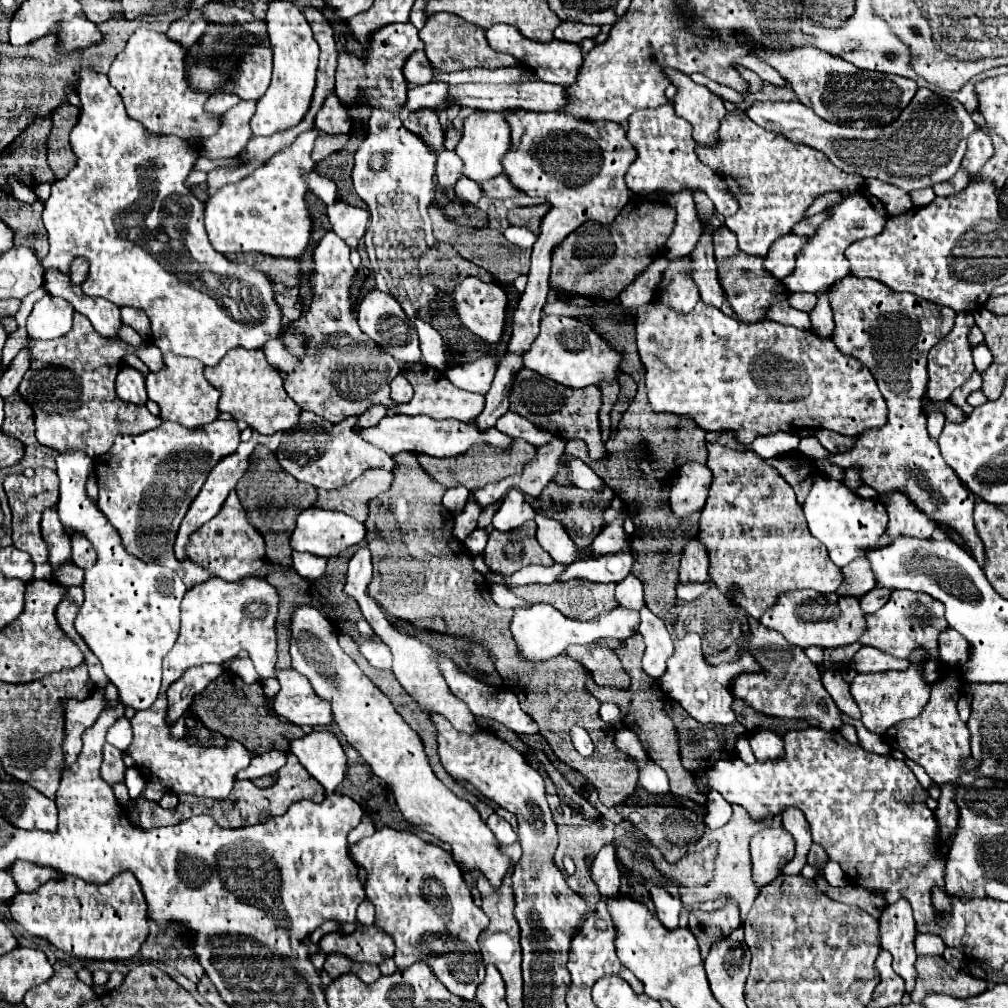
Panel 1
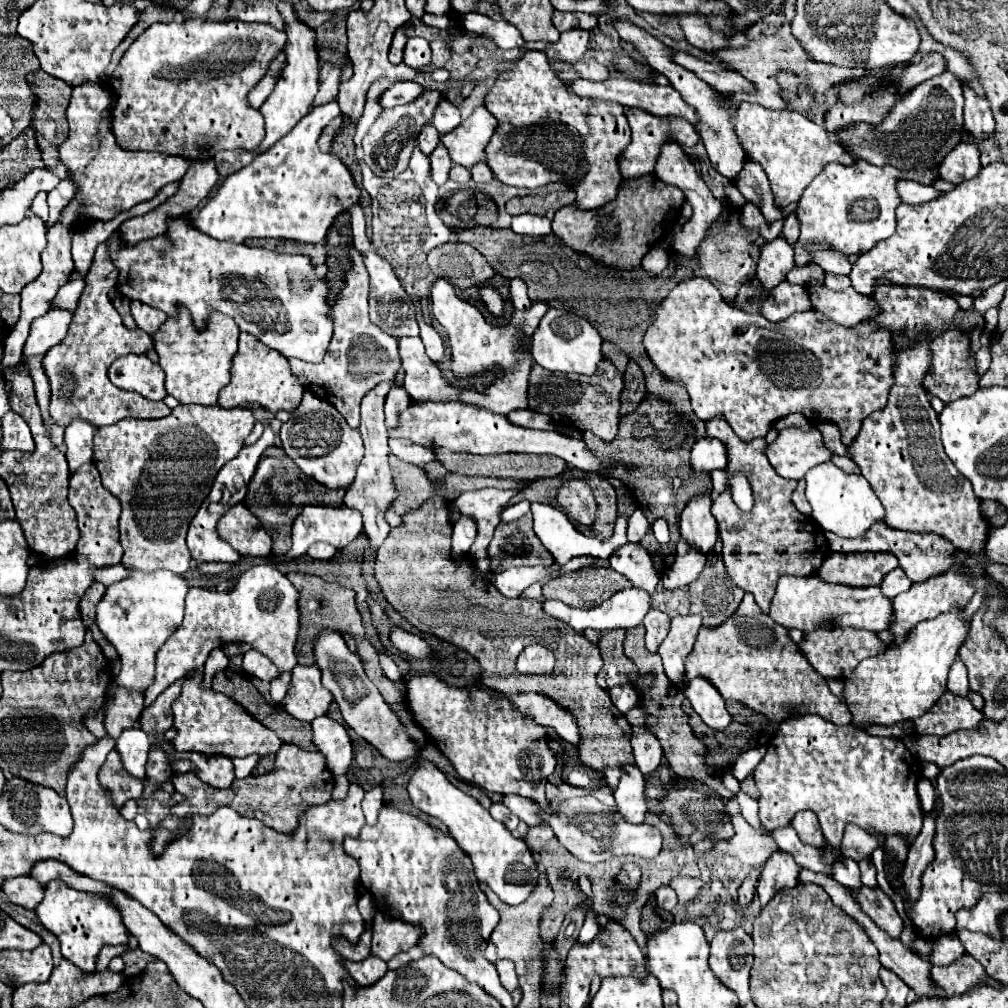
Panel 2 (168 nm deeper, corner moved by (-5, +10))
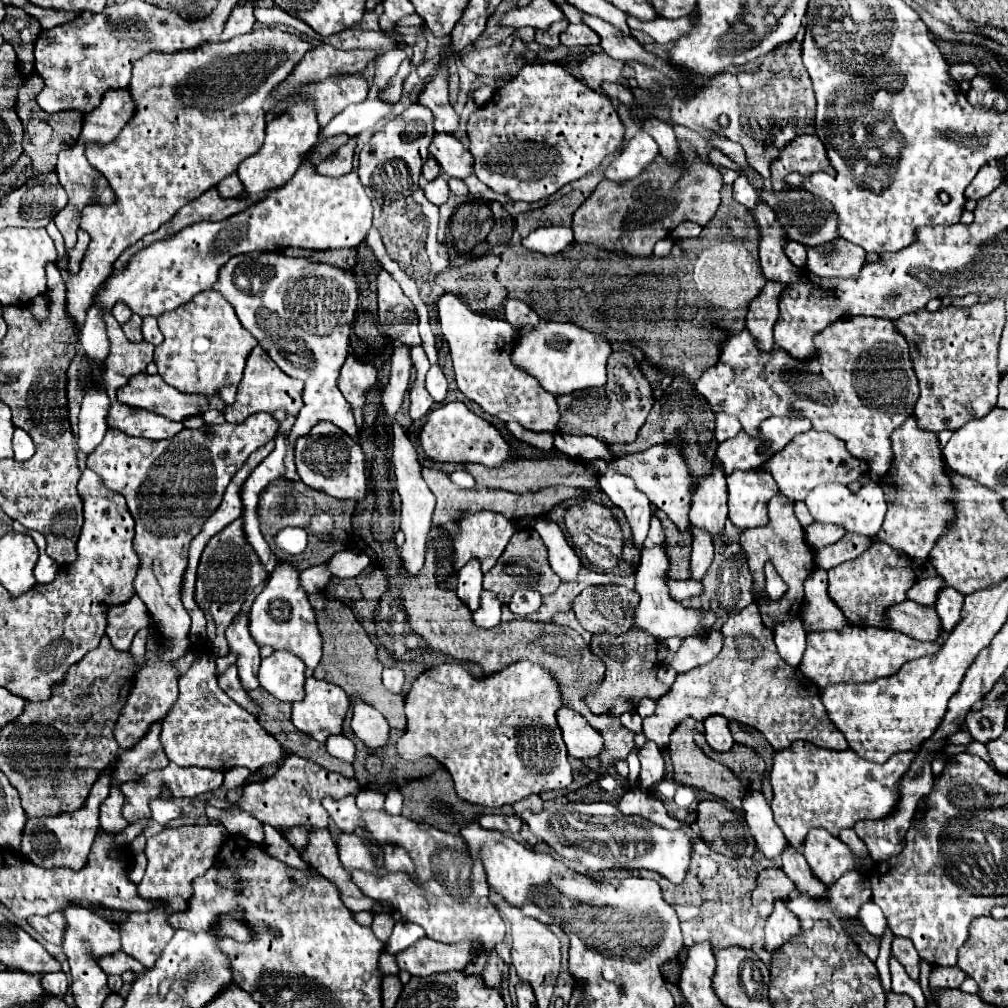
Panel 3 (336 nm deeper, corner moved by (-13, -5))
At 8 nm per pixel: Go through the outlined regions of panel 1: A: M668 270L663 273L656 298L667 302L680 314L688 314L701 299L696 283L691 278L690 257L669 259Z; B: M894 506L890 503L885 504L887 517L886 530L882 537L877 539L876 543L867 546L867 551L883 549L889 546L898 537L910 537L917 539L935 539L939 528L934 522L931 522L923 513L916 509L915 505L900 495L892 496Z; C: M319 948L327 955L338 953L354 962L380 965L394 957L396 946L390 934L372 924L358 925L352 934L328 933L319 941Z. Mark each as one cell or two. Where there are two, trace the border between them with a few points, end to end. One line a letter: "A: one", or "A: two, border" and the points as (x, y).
A: one
B: one
C: one

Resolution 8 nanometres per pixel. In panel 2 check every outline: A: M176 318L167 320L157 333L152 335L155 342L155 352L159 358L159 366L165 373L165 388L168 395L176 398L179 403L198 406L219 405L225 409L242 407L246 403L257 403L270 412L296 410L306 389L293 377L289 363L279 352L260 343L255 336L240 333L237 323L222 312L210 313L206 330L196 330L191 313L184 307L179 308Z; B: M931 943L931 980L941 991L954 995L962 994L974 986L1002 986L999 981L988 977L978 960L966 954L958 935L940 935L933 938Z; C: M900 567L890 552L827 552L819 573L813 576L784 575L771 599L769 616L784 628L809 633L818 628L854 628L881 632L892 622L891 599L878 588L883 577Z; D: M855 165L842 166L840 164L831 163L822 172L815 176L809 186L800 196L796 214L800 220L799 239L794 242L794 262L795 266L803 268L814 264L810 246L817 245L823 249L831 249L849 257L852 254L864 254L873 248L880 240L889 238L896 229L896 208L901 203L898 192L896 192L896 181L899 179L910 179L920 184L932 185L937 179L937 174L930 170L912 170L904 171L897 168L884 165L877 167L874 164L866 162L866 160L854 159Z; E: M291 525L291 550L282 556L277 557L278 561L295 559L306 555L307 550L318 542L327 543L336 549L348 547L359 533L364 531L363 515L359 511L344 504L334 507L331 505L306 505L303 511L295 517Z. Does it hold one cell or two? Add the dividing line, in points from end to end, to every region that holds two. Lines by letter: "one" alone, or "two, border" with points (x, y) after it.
A: two, border (240, 333), (237, 339), (236, 351), (230, 361), (229, 380), (218, 392), (218, 404)
B: two, border (965, 953), (951, 963), (931, 963)
C: two, border (816, 575), (824, 581), (831, 583), (842, 583), (848, 586), (860, 587), (878, 586)
D: one
E: one

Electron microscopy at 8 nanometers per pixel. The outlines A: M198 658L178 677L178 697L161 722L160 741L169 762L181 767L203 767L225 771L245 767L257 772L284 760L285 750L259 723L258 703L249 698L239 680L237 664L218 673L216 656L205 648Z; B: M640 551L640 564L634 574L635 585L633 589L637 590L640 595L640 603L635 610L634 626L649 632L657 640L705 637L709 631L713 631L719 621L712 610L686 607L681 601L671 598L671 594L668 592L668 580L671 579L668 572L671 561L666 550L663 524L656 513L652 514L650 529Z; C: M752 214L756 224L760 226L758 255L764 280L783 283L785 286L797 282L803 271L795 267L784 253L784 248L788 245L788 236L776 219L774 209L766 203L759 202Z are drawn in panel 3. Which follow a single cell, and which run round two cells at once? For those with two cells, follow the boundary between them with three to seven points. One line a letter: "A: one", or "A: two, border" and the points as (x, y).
A: two, border (218, 673), (217, 683), (237, 703), (257, 718)
B: one
C: one

